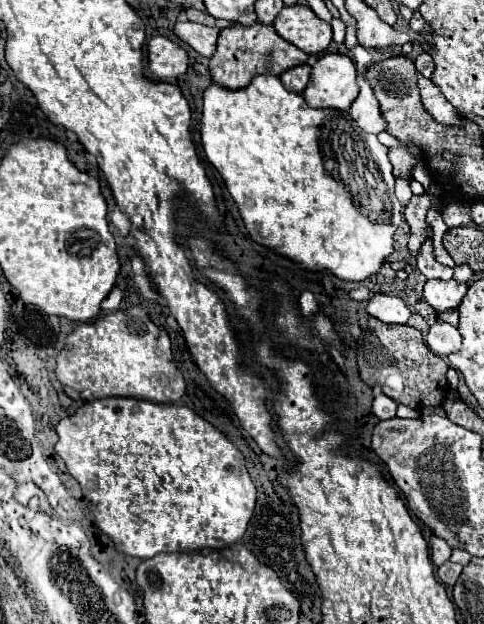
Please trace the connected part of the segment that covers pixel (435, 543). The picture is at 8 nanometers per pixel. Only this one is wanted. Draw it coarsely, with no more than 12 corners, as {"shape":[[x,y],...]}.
{"shape":[[430,538],[436,566],[450,560],[452,548],[442,538]]}

